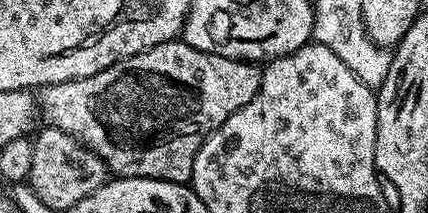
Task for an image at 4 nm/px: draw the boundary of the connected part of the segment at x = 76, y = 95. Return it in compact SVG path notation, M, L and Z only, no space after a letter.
M174 39L164 41L162 45L156 45L153 49L140 53L135 57L128 57L126 61L117 61L111 67L107 67L90 77L48 86L44 90L45 105L43 101L43 109L44 112L45 109L49 112L49 117L53 120L50 122L56 128L63 130L64 133L70 133L72 137L80 139L82 144L96 151L105 160L108 170L117 177L146 177L147 179L159 179L160 181L170 181L176 185L183 185L193 176L195 155L205 138L218 129L228 117L235 115L235 111L239 111L244 105L251 103L251 99L257 94L260 86L261 72L256 64L247 61L236 61L230 57L220 57L217 53L204 53L195 47L191 47L183 39Z

